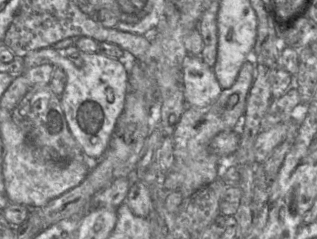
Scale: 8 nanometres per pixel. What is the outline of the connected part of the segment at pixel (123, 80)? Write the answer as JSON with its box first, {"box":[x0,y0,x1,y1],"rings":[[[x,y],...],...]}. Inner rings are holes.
{"box":[24,47,128,159],"rings":[[[53,47],[29,52],[24,57],[24,67],[29,69],[43,64],[61,68],[67,81],[60,96],[68,127],[84,153],[99,159],[107,150],[117,120],[122,114],[128,91],[128,72],[117,58],[99,52],[82,52],[78,58],[69,59]]]}

